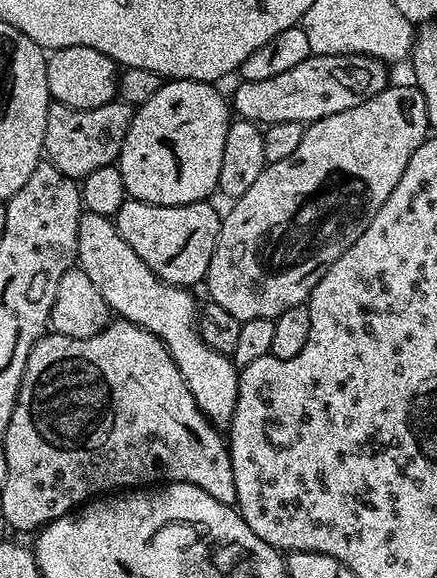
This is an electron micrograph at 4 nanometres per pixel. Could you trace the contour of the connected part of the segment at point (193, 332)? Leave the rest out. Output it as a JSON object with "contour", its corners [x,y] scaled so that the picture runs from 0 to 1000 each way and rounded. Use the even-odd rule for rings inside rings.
{"contour":[[[190,369],[176,388],[178,465],[213,484],[213,498],[231,505],[247,538],[263,536],[284,557],[302,557],[359,581],[396,616],[432,678],[483,735],[510,740],[526,732],[542,706],[547,640],[522,614],[478,602],[455,580],[451,528],[435,500],[373,488],[336,462],[332,450],[295,429],[268,401],[261,382],[229,370]]]}

